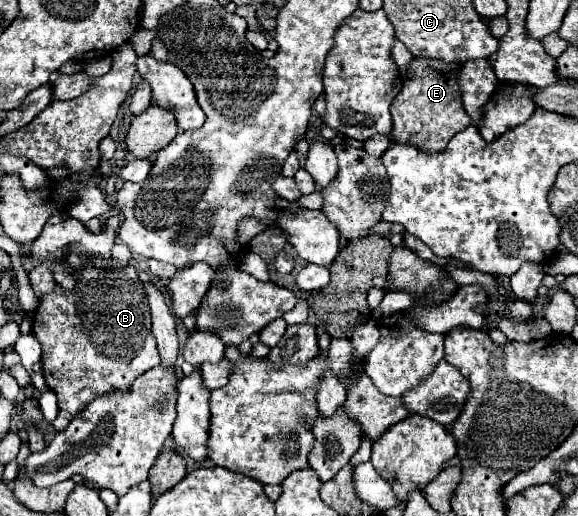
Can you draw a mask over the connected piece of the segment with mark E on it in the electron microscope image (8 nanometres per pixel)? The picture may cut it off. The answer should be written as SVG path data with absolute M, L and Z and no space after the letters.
M414 58L410 78L404 80L400 94L392 102L392 140L408 142L424 150L426 154L438 154L454 134L470 124L470 116L466 114L460 88L456 80L456 72L460 70L458 64L446 64L442 60L428 60L428 58Z

